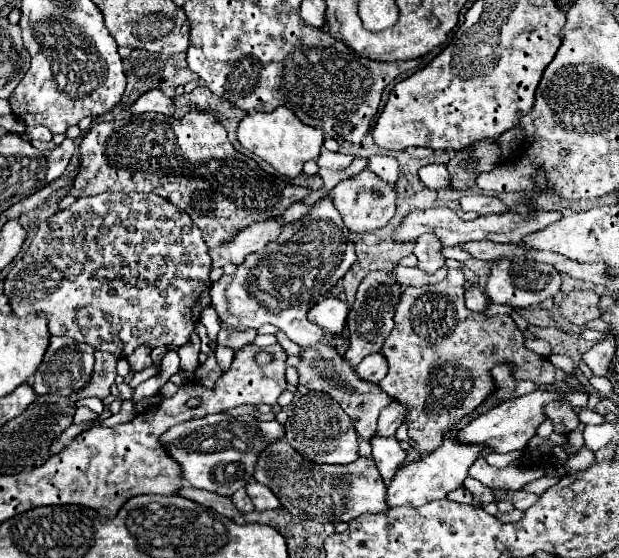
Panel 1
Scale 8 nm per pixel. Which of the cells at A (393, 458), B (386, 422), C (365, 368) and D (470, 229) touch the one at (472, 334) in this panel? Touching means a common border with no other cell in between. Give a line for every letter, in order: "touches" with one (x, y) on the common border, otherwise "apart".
A: touches (404, 460)
B: touches (403, 404)
C: touches (387, 364)
D: apart

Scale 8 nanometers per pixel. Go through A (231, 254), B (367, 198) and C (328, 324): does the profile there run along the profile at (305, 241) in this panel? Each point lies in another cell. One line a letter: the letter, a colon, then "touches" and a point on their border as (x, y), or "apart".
A: touches (263, 247)
B: touches (339, 213)
C: touches (315, 323)

